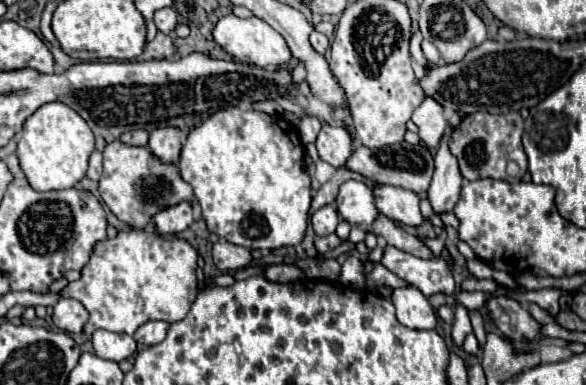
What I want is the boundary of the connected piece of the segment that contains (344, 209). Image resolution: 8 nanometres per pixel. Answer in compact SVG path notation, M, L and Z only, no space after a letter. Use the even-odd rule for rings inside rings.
M348 180L340 186L336 208L338 214L344 220L348 220L352 226L364 224L366 228L370 228L378 216L372 188L360 180Z

